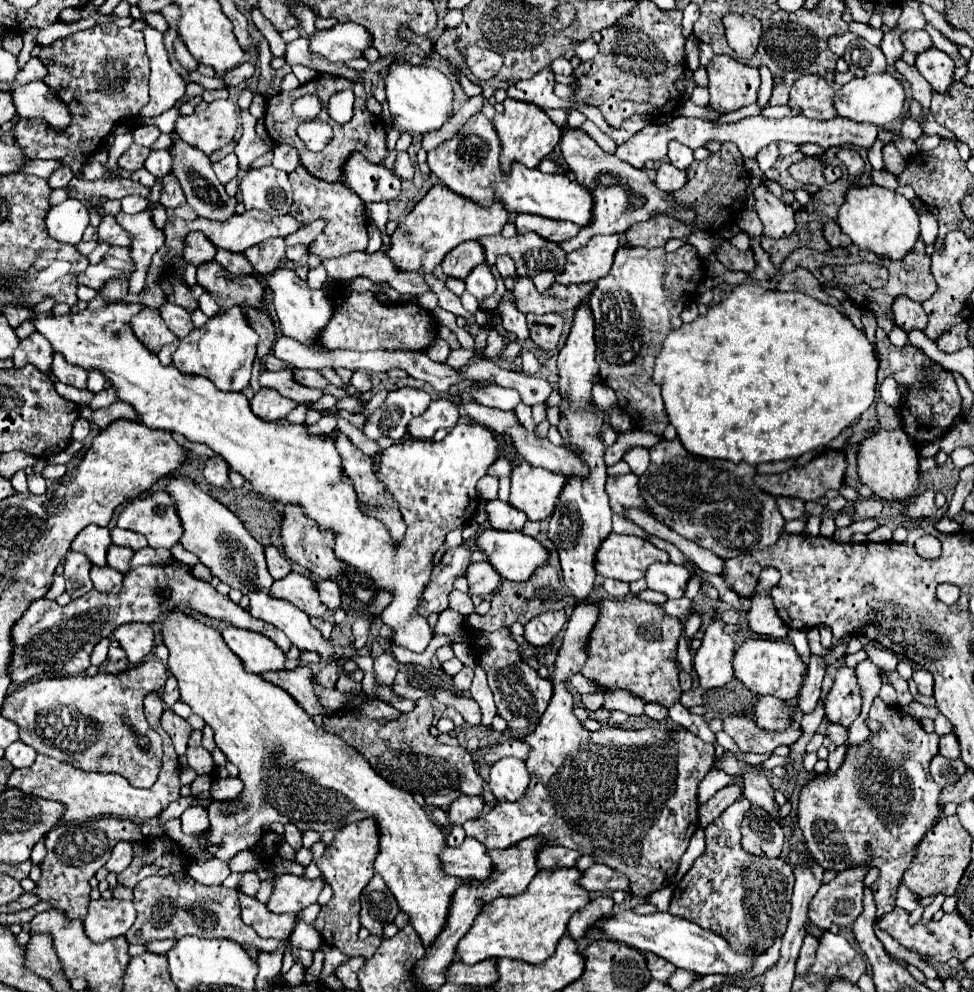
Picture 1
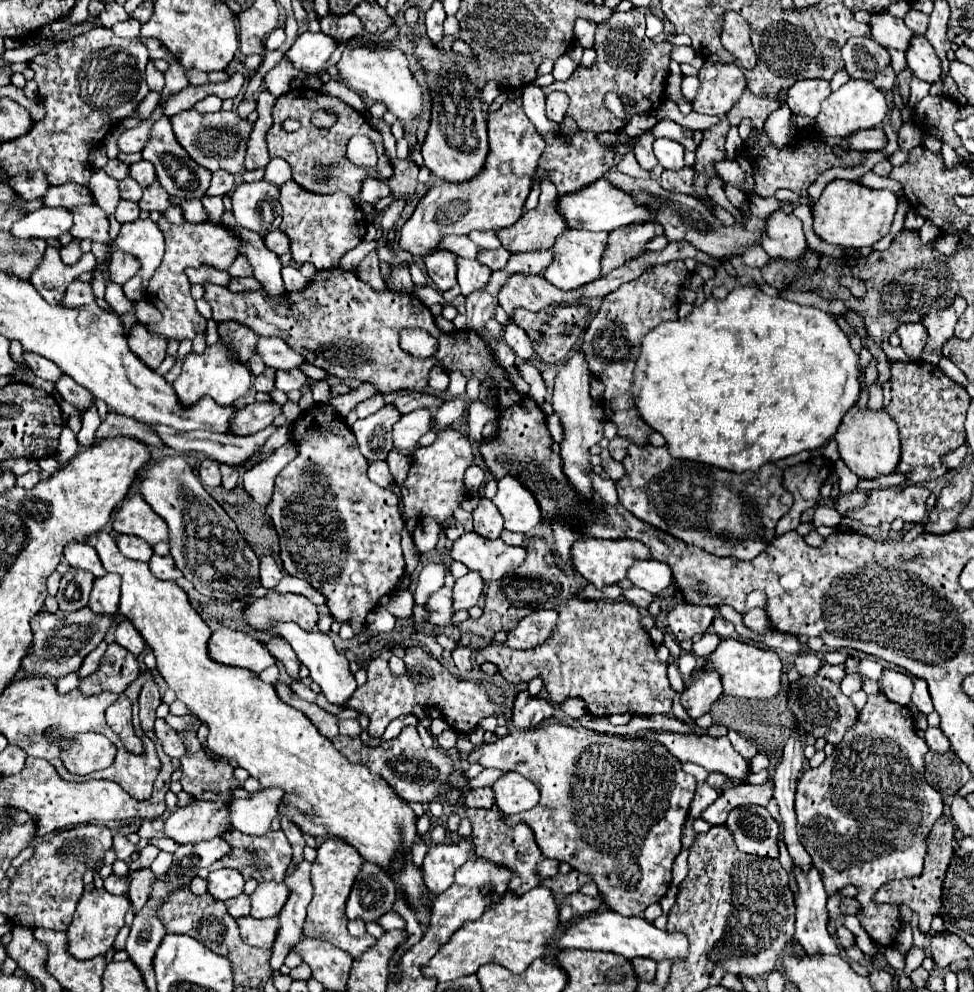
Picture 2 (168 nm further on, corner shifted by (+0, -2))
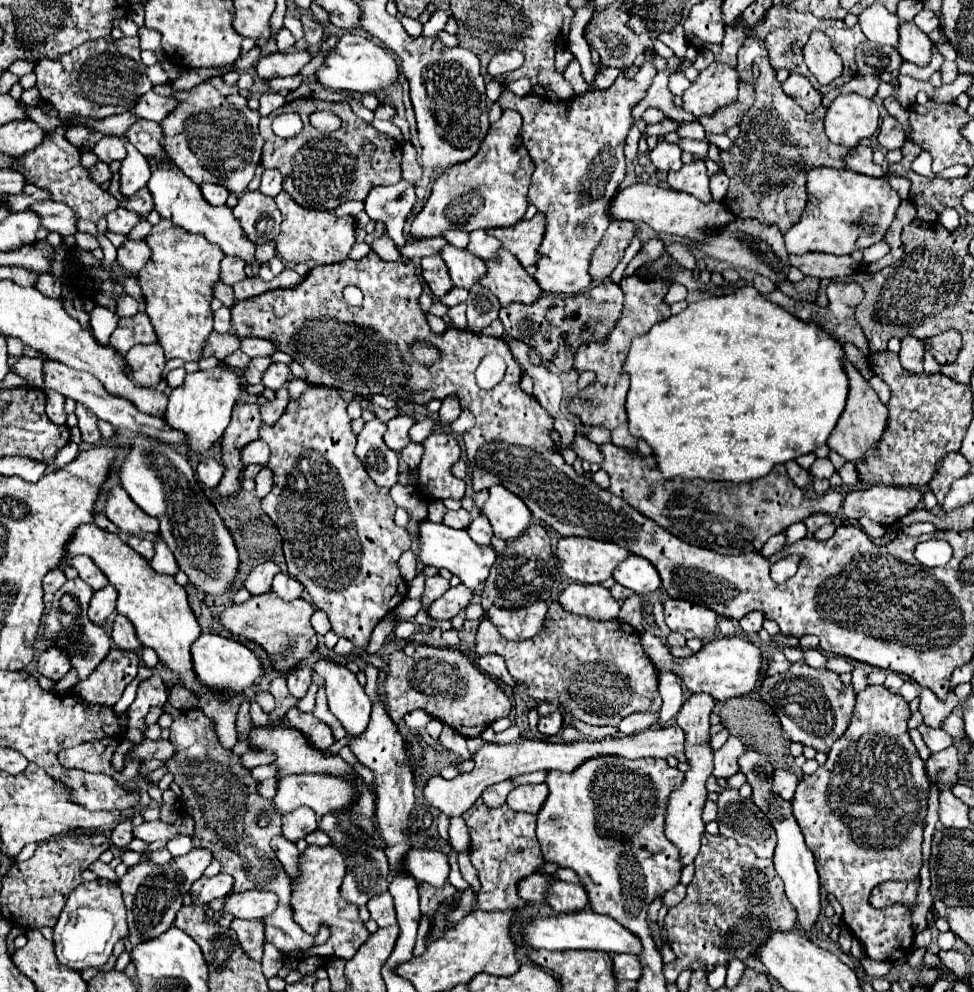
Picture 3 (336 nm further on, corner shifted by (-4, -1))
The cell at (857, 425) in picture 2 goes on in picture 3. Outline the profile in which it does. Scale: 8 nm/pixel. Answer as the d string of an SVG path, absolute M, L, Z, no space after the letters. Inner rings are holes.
M844 359L844 371L850 377L850 393L846 401L846 409L842 411L842 417L838 419L838 425L834 427L834 433L830 435L828 447L838 451L844 459L856 463L858 459L864 457L864 453L870 447L876 447L886 429L886 419L888 419L888 407L878 399L876 391L868 385L868 381L858 373L858 369Z

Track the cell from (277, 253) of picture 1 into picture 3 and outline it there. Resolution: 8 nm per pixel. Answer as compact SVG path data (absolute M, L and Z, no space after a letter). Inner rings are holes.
M224 257L222 265L220 265L220 281L226 285L234 285L234 283L246 279L244 267L246 267L246 263L240 257Z

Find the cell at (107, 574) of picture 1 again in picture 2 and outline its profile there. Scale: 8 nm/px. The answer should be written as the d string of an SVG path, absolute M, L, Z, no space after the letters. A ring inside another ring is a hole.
M106 574L94 580L88 606L96 614L114 614L120 602L120 578L118 574Z

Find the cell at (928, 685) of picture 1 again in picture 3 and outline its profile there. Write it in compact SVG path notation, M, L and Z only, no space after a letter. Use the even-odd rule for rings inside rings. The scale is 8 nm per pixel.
M922 689L920 693L920 713L924 715L924 723L928 727L942 727L946 717L954 711L958 705L958 697L950 693L946 699L938 699L930 689Z

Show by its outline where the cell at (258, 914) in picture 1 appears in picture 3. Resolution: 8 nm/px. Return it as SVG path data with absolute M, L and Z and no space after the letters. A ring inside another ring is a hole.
M234 919L230 927L238 935L238 943L242 945L244 953L252 961L260 961L262 957L262 941L264 941L264 923L262 921L244 921L244 919Z

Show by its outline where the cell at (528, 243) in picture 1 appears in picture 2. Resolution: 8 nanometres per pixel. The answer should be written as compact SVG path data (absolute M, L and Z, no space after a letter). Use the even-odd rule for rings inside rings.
M448 236L442 240L440 248L450 250L450 252L454 252L462 258L470 258L470 260L476 260L478 252L480 252L480 246L474 244L468 236Z

